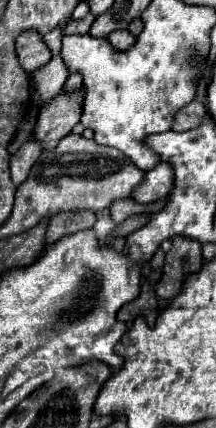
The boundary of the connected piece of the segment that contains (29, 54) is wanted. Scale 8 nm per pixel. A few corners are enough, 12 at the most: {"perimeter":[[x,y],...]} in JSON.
{"perimeter":[[36,31],[18,35],[16,55],[26,73],[44,67],[52,53]]}

